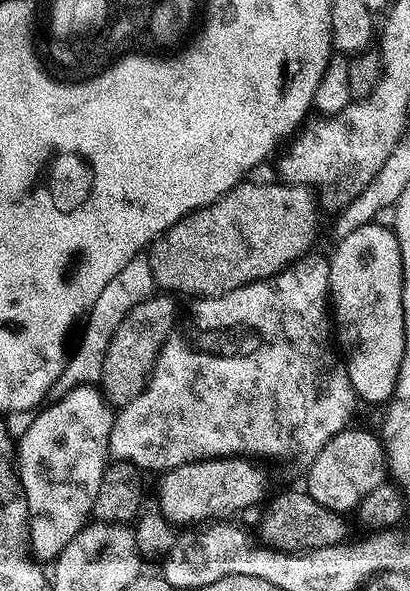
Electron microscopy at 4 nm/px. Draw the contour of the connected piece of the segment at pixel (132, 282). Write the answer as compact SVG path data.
M144 254L135 256L125 267L121 267L121 271L117 271L112 279L109 279L108 286L98 295L85 319L83 325L85 331L77 349L72 350L67 364L60 370L60 374L52 382L51 389L46 394L50 402L60 401L64 395L75 390L77 386L95 385L102 380L105 351L108 349L109 339L112 338L118 324L133 307L137 307L138 303L154 296L156 287L152 268L149 267L148 259Z

